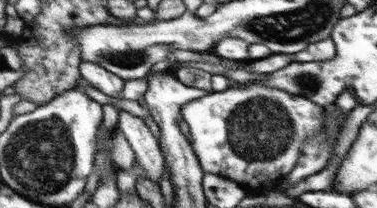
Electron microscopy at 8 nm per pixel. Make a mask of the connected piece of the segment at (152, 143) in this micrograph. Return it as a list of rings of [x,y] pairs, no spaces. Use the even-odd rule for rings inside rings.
[[[120,110],[117,126],[131,145],[136,161],[145,170],[147,178],[159,182],[165,173],[164,154],[160,142],[153,136],[144,119]]]

